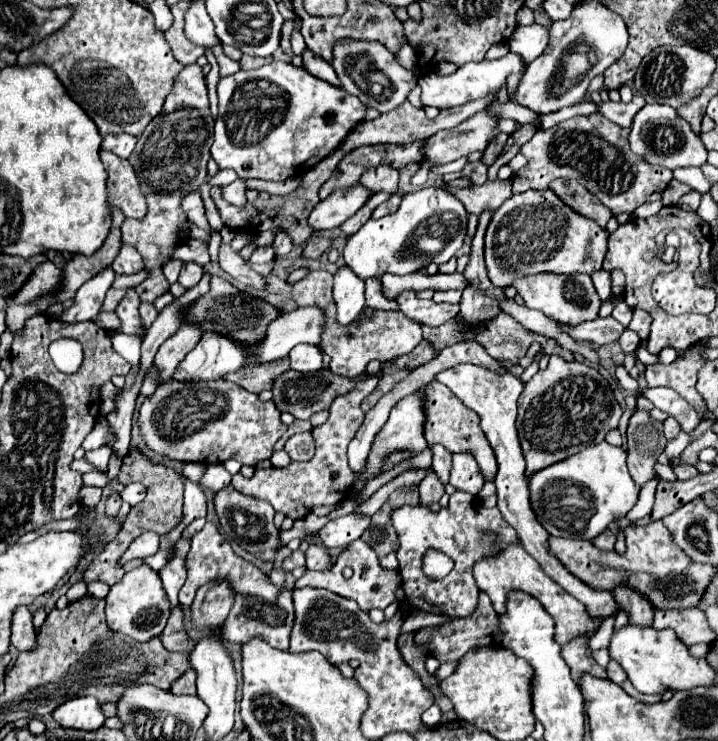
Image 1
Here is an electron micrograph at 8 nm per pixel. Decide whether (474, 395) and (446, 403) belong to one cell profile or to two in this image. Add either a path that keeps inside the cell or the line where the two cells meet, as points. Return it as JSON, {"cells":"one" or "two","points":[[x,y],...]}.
{"cells":"two","points":[[436,381],[445,384],[469,410],[472,410],[479,416],[484,435],[487,437],[488,443],[491,444],[492,451],[495,453],[498,471]]}

